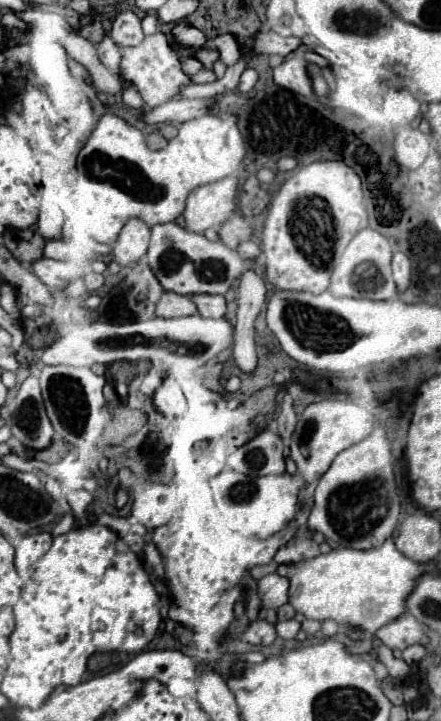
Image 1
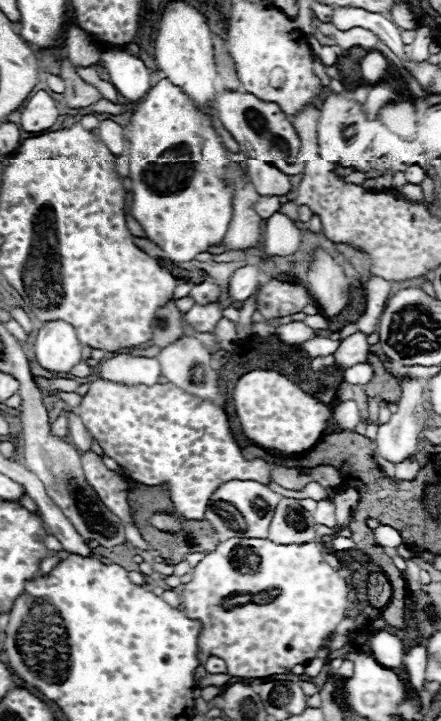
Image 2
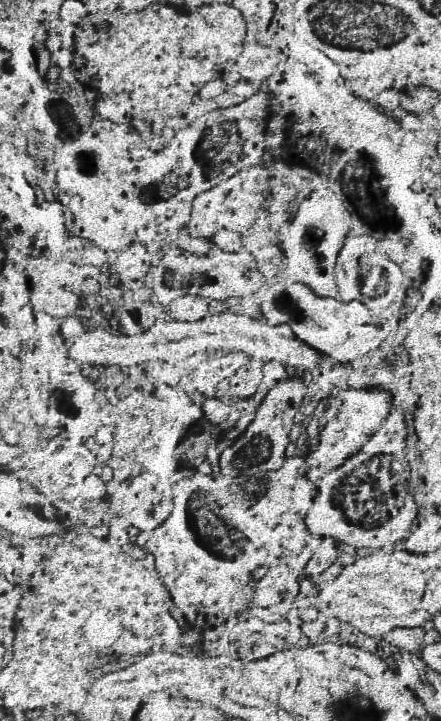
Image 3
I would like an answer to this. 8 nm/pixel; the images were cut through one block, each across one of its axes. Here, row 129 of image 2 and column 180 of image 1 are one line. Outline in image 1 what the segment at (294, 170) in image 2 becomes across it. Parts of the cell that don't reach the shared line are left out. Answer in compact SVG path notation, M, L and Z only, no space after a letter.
M176 222L152 226L146 260L160 284L178 294L226 294L244 272L244 260L232 248L220 240L208 240L204 234L190 232Z

